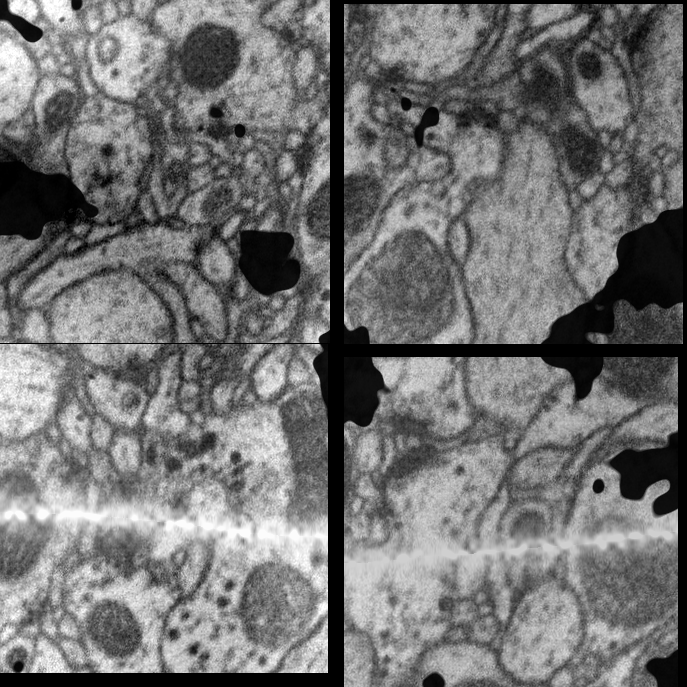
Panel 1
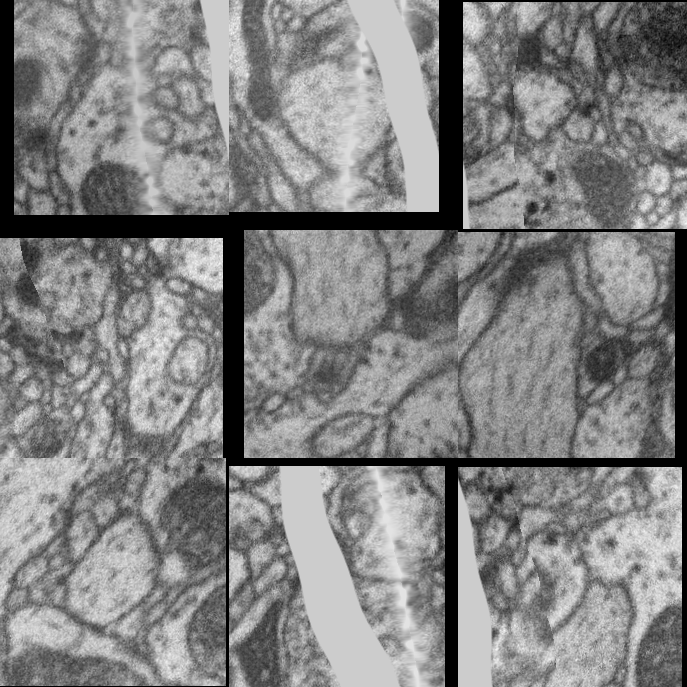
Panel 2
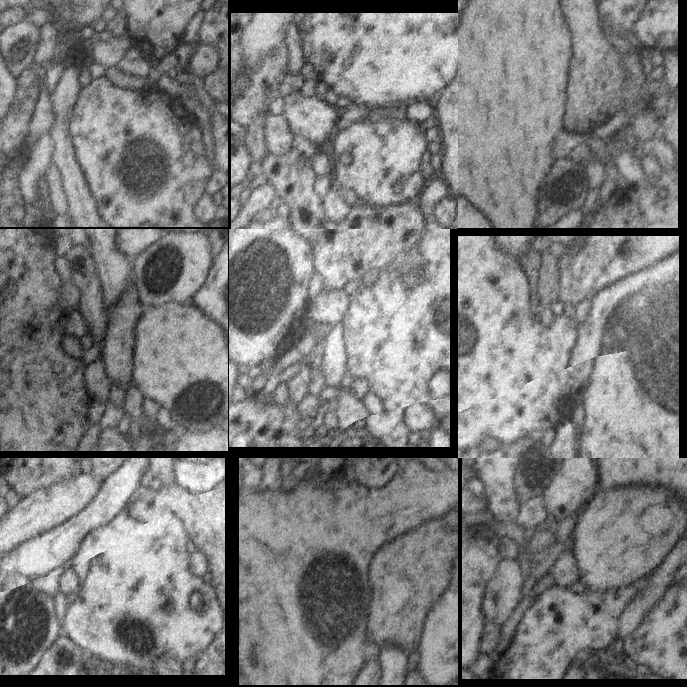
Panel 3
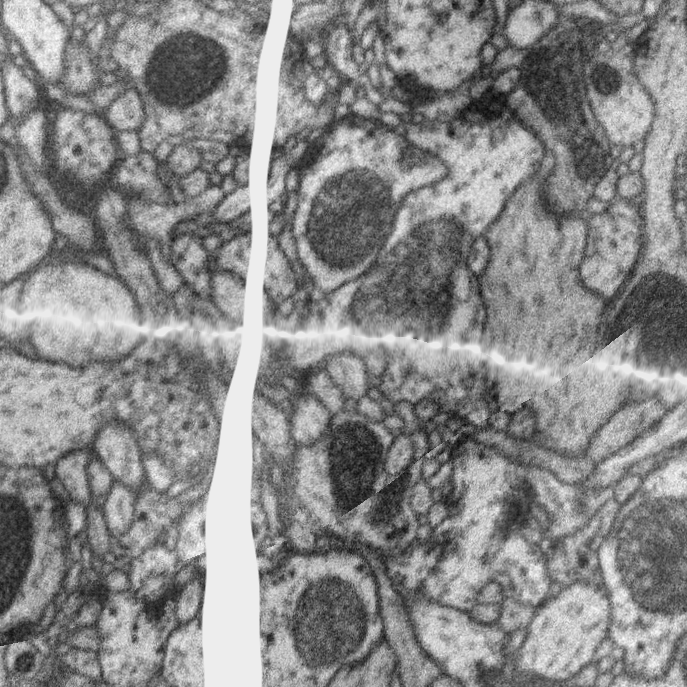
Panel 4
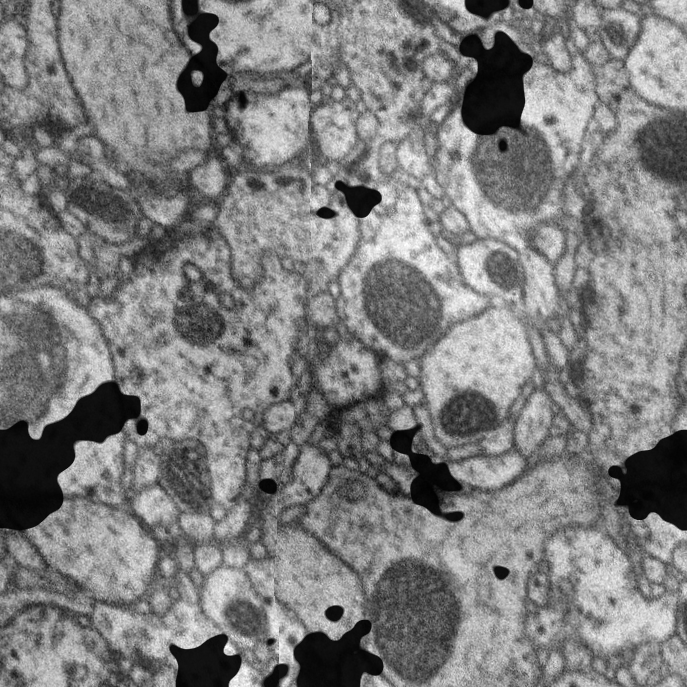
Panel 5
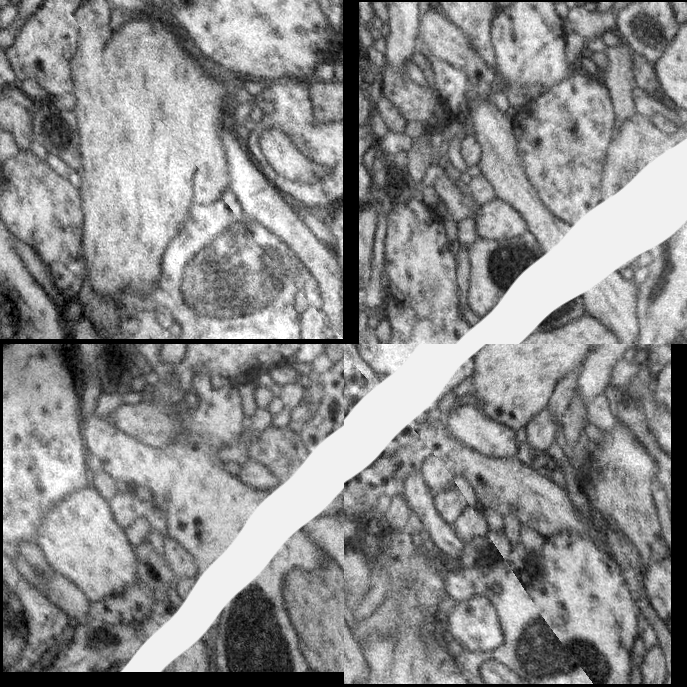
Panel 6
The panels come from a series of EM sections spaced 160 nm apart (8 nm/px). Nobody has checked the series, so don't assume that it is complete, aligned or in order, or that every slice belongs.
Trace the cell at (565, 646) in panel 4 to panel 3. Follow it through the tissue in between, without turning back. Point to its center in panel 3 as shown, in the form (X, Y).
(624, 533)

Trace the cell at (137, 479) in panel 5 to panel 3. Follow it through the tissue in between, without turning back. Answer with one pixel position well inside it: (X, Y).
(564, 450)

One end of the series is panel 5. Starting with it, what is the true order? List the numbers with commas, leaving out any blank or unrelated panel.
5, 3, 6, 2, 1, 4

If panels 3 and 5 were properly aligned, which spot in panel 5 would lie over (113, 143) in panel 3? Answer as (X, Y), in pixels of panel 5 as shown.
(532, 135)

